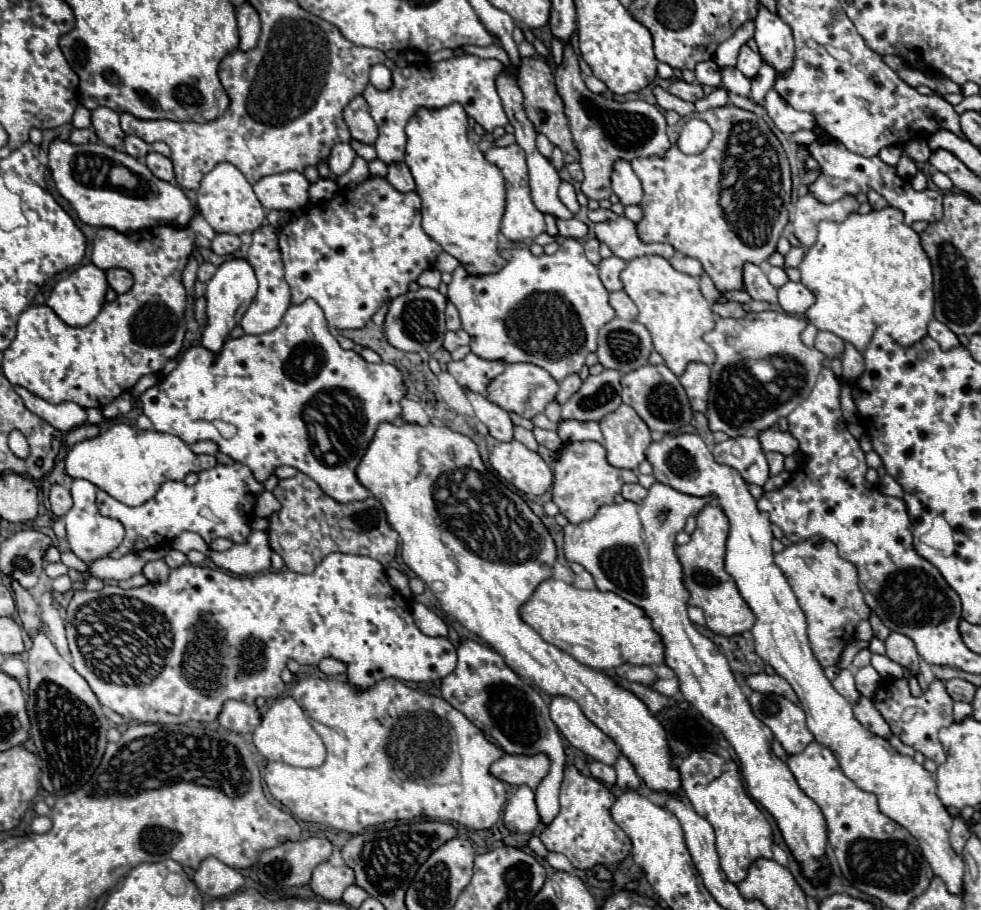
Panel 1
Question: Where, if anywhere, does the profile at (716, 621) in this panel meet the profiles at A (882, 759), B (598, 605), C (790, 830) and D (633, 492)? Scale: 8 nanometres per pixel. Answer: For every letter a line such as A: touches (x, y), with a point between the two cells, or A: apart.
A: touches (725, 568)
B: apart
C: touches (683, 574)
D: apart

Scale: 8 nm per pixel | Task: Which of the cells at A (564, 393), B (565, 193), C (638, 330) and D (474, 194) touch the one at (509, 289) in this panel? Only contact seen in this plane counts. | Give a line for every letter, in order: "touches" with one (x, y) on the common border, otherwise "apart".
A: touches (568, 375)
B: apart
C: touches (613, 309)
D: touches (486, 273)

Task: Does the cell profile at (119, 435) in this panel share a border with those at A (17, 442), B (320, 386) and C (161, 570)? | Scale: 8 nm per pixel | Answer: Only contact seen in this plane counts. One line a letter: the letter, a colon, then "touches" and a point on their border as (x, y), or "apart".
A: apart
B: touches (172, 433)
C: apart

